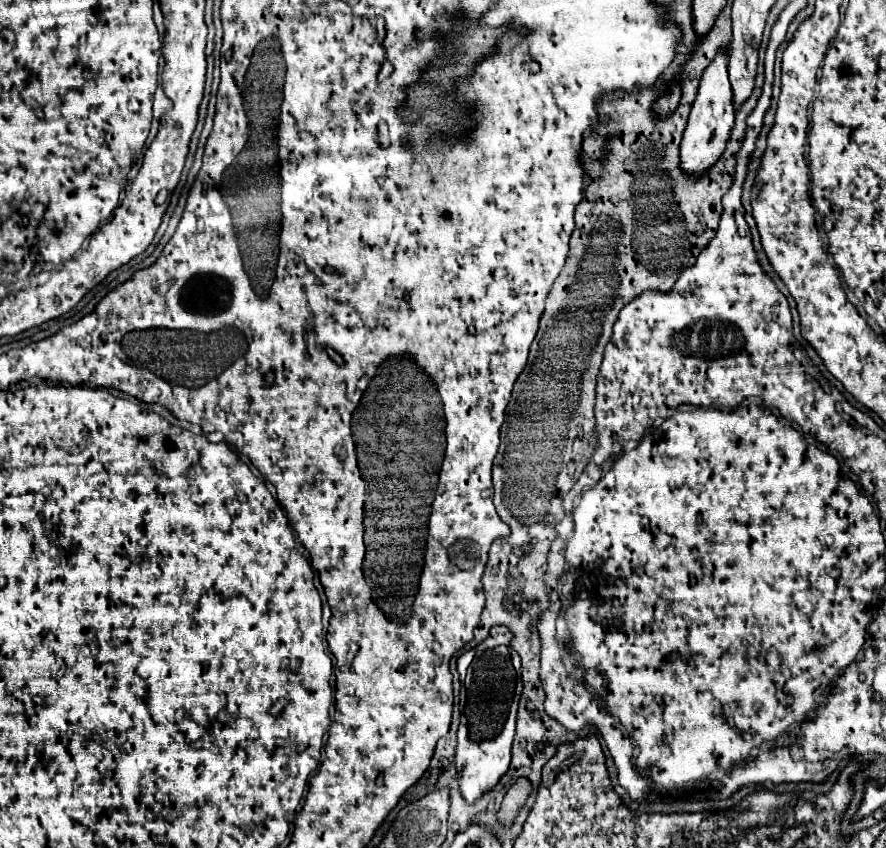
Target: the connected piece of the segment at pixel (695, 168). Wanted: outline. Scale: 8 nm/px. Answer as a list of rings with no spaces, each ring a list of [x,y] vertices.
[[[719,48],[713,58],[713,64],[709,64],[701,76],[697,98],[689,114],[689,124],[683,132],[681,168],[685,168],[685,172],[693,172],[695,176],[705,172],[709,164],[719,160],[721,152],[725,150],[725,142],[729,140],[729,132],[733,128],[735,108],[733,108],[733,90],[729,84],[727,64],[729,64],[729,52],[725,52],[725,48]]]

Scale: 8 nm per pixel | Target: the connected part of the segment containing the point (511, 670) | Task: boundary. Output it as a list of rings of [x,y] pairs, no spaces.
[[[493,626],[481,644],[457,658],[457,670],[461,674],[461,724],[457,730],[455,766],[461,774],[459,790],[467,804],[475,804],[485,792],[493,790],[509,770],[515,716],[523,688],[521,660],[509,646],[511,636],[505,626]]]

